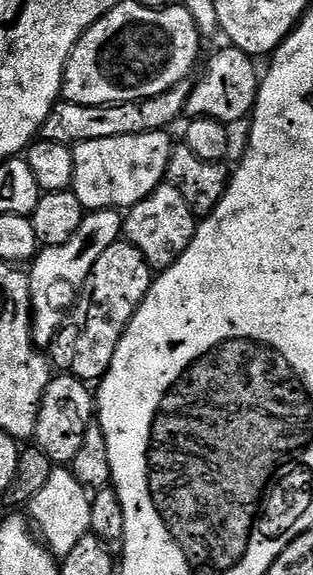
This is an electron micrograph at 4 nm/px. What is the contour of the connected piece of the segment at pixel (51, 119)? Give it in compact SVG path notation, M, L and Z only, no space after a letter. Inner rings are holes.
M183 81L156 97L112 105L76 105L59 101L48 113L40 135L48 141L56 141L56 145L68 145L73 148L75 143L104 141L104 137L128 137L140 133L166 131L178 118L183 118L190 89L191 84Z

